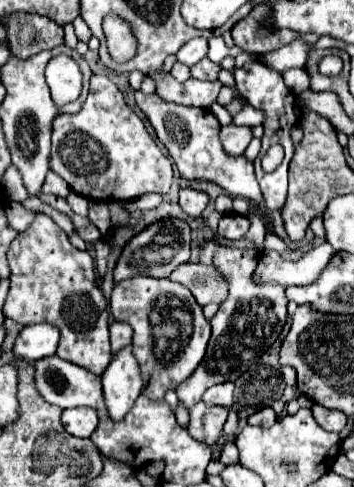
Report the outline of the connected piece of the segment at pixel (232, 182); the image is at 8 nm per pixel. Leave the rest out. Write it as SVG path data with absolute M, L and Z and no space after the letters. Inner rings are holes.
M136 91L136 103L152 123L158 139L168 149L170 157L174 159L180 175L188 181L210 181L224 189L230 197L244 197L252 199L256 203L264 203L258 181L254 177L252 161L248 161L244 155L232 157L224 153L218 131L220 123L208 109L198 107L182 107L176 103L168 103L160 99L158 95L144 95L142 91Z

